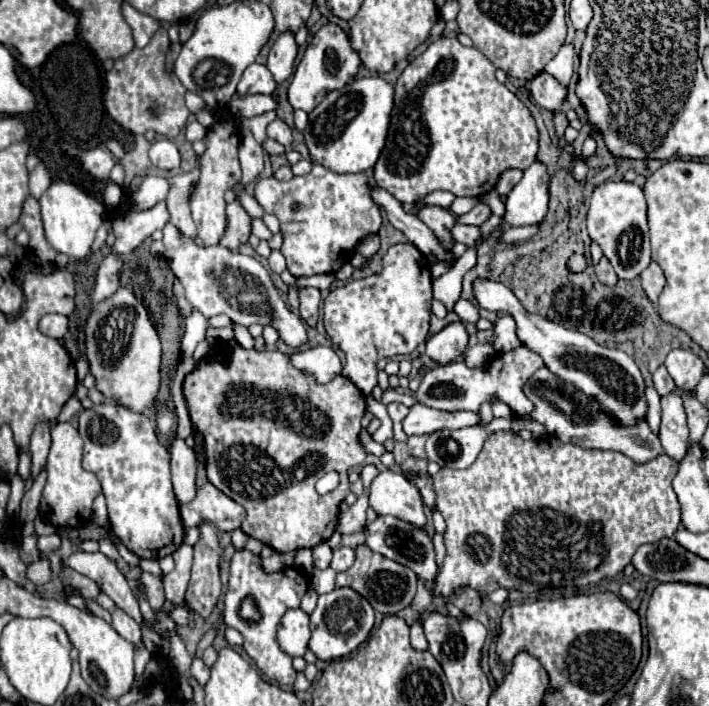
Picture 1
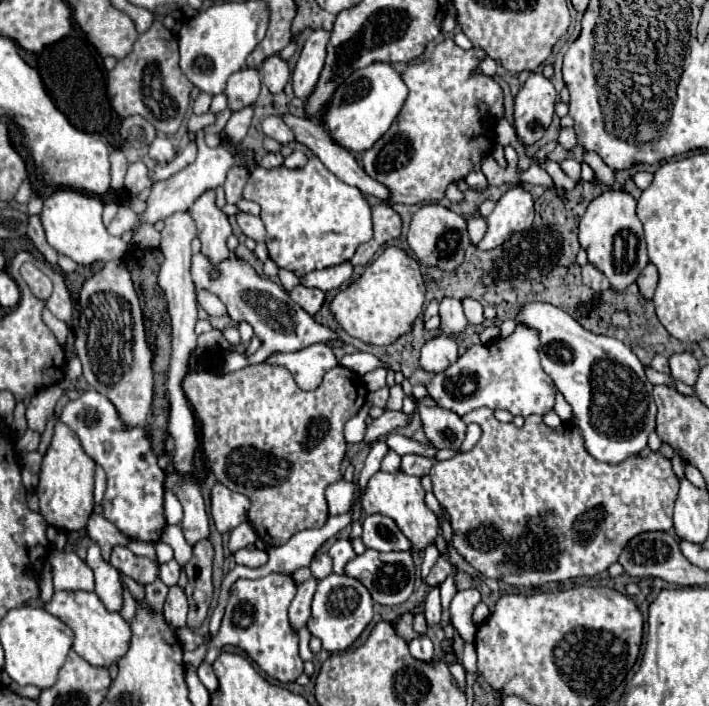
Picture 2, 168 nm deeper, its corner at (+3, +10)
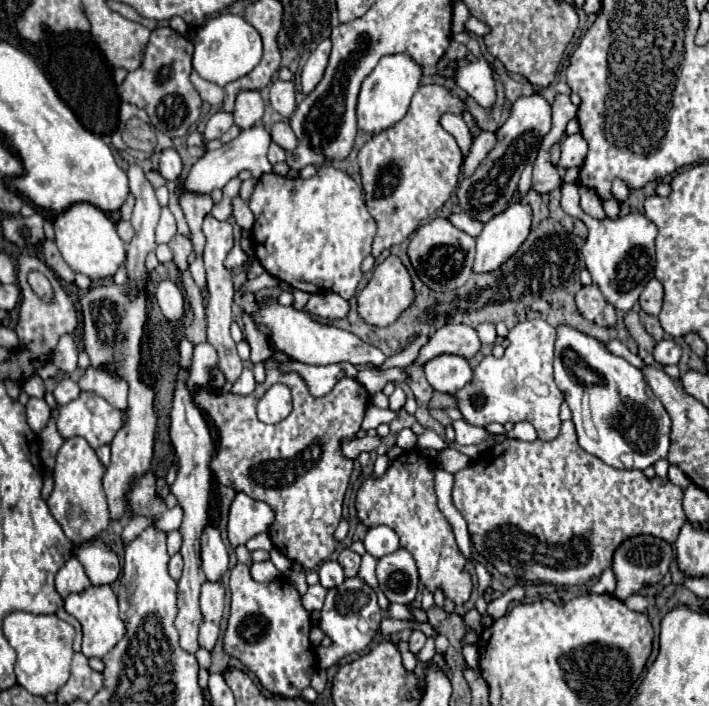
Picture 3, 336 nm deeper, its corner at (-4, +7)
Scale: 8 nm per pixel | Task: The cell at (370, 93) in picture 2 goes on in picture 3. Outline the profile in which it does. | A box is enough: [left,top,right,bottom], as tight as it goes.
[358,54,422,134]

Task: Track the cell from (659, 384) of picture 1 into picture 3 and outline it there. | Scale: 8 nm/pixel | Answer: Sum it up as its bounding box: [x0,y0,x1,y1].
[654,340,682,366]

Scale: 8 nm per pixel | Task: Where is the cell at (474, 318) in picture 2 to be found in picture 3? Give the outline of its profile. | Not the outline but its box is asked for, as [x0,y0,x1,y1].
[476,324,496,346]

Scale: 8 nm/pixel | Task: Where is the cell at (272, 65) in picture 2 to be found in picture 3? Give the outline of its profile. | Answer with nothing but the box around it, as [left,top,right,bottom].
[270,80,296,118]

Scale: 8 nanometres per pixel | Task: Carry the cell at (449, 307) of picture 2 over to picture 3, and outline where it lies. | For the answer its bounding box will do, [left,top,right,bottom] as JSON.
[416,324,482,364]

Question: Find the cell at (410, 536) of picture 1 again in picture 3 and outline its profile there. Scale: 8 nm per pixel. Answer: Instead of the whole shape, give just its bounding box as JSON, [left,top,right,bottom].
[364,526,400,558]

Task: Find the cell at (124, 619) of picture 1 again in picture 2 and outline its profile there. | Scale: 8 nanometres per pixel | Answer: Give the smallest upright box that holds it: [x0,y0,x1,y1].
[87,543,123,613]

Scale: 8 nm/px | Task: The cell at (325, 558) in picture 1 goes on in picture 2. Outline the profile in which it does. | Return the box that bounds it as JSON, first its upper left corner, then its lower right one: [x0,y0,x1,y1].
[311,553,333,579]

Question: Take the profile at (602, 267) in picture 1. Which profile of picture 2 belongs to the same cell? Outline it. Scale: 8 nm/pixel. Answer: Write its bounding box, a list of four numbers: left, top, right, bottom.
[583,263,609,291]

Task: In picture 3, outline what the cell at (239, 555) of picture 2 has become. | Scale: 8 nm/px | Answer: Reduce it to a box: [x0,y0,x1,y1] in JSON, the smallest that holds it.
[250,560,280,582]

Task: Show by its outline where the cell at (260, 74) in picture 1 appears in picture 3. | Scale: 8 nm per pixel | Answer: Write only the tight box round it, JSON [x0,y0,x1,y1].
[234,92,264,130]

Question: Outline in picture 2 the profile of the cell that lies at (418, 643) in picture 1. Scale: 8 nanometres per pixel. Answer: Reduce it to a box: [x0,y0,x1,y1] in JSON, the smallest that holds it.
[409,635,433,661]

